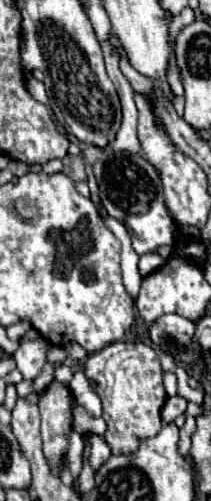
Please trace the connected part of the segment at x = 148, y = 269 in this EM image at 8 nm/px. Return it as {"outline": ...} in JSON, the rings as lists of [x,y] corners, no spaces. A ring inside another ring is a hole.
{"outline":[[[146,253],[140,257],[140,273],[142,277],[154,273],[162,265],[162,257],[158,253]]]}

